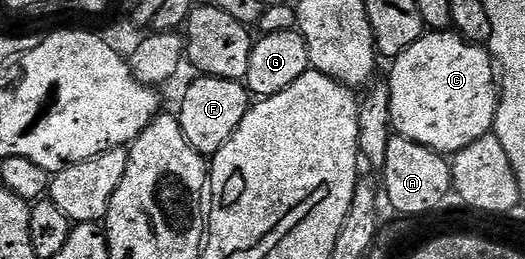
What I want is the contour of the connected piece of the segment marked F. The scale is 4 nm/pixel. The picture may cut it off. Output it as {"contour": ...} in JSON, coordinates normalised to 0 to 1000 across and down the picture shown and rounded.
{"contour":[[[381,290],[349,355],[349,390],[341,402],[337,444],[341,483],[368,579],[375,579],[400,610],[436,548],[436,533],[451,502],[459,456],[470,436],[482,375],[470,351],[470,328],[461,309],[430,309]]]}

